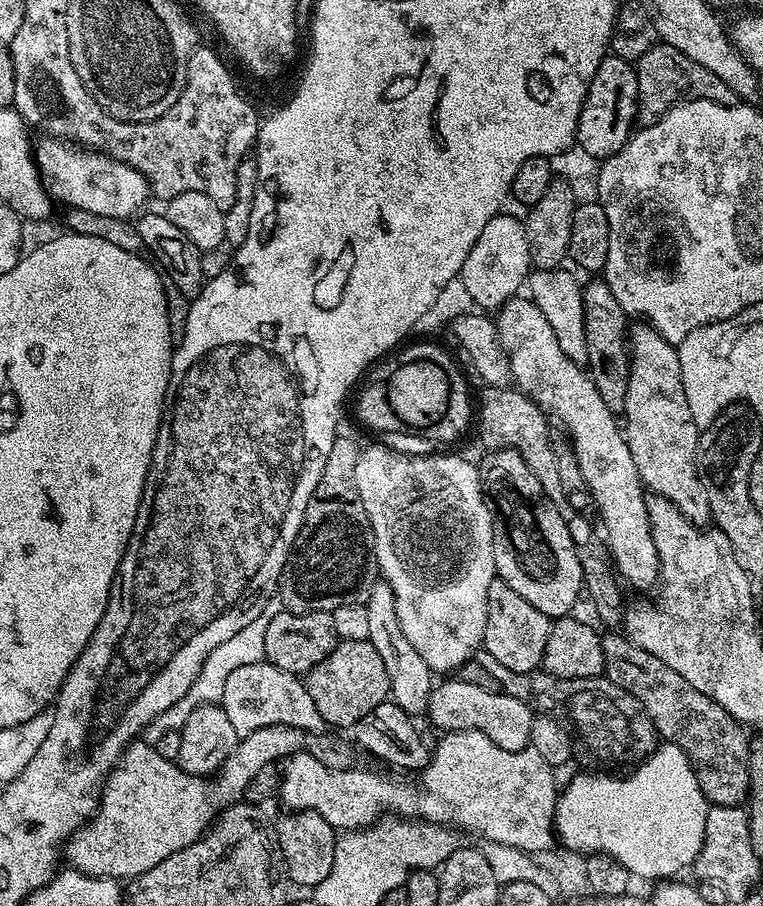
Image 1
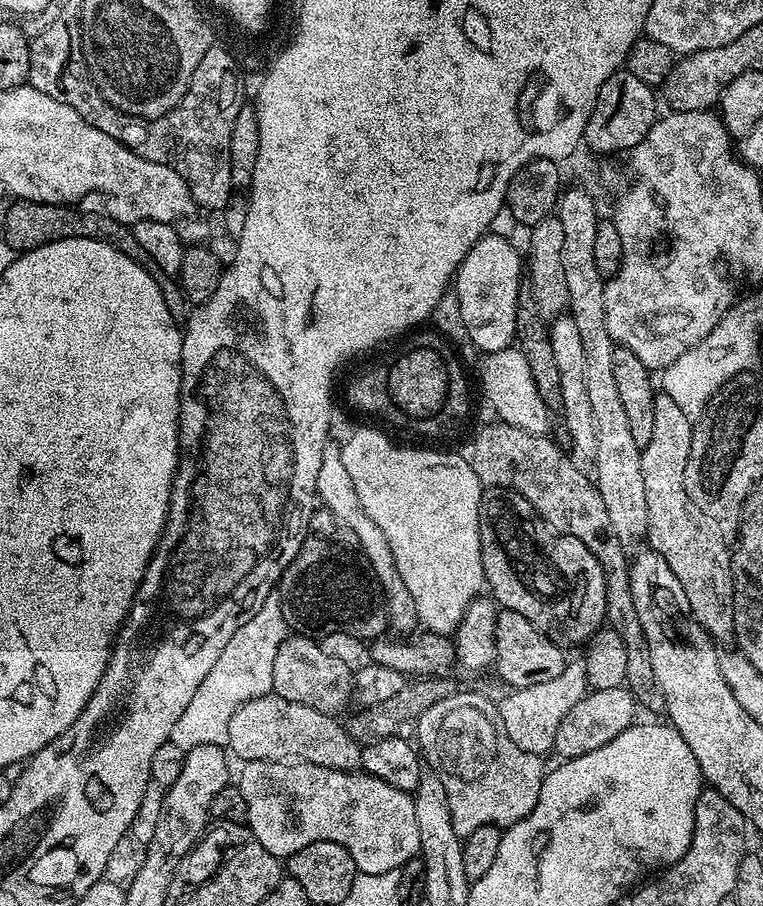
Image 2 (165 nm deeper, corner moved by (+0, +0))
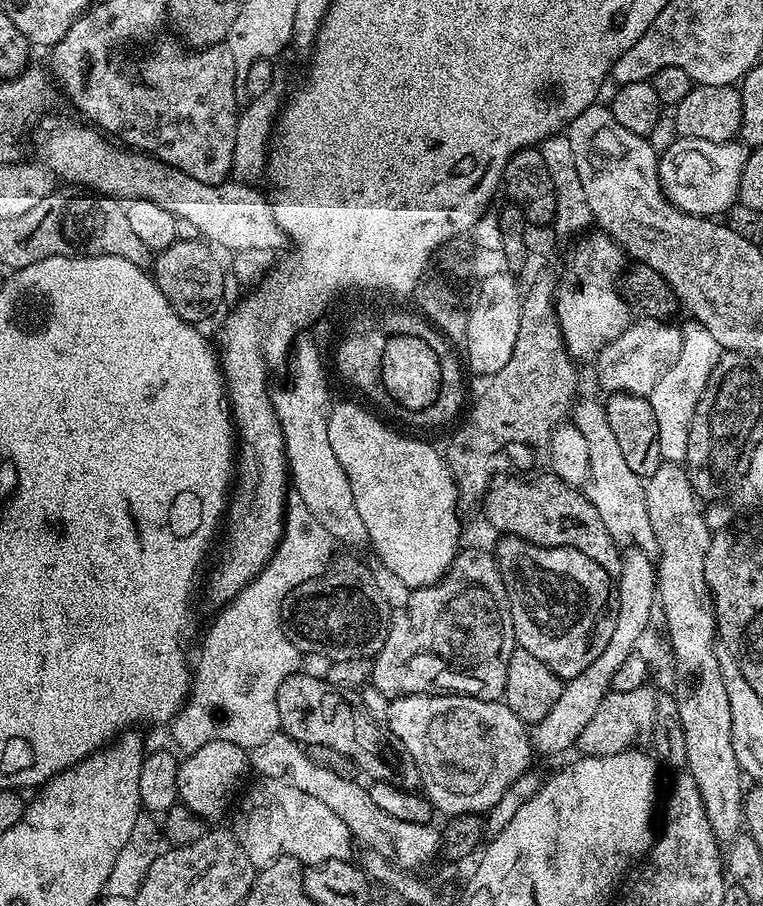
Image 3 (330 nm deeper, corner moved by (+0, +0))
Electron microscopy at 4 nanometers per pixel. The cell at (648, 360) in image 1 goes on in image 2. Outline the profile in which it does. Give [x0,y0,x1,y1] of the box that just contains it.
[642,394,734,641]

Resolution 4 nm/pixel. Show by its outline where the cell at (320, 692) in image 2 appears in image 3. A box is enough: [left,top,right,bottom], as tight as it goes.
[278,670,420,789]

